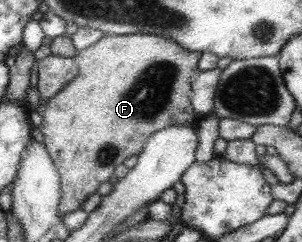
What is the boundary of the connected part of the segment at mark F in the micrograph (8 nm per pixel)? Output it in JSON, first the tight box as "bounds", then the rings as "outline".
{"bounds":[41,34,200,218],"outline":[[[107,34],[102,36],[95,44],[86,49],[81,49],[81,51],[77,51],[75,59],[78,69],[77,77],[61,93],[58,93],[55,97],[47,100],[43,107],[43,127],[41,128],[44,143],[62,177],[62,200],[60,203],[60,216],[62,218],[69,212],[74,212],[81,208],[85,198],[89,194],[95,192],[95,189],[100,183],[107,181],[115,167],[121,164],[123,159],[127,159],[127,157],[131,157],[131,155],[139,154],[140,151],[144,149],[144,143],[153,133],[159,132],[166,127],[196,125],[198,122],[198,120],[195,119],[195,116],[193,116],[193,109],[191,108],[191,103],[188,97],[191,91],[190,83],[192,82],[193,76],[197,72],[197,66],[199,65],[200,53],[189,52],[181,48],[175,41],[167,39],[167,37],[161,37],[161,35]]]}

